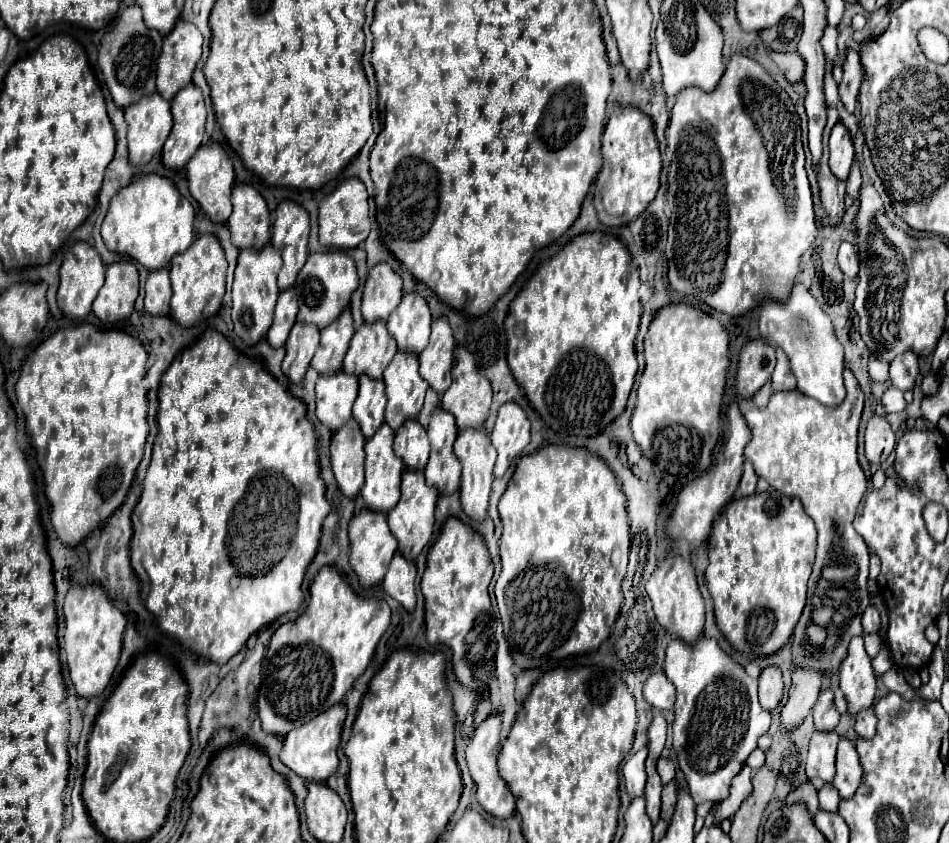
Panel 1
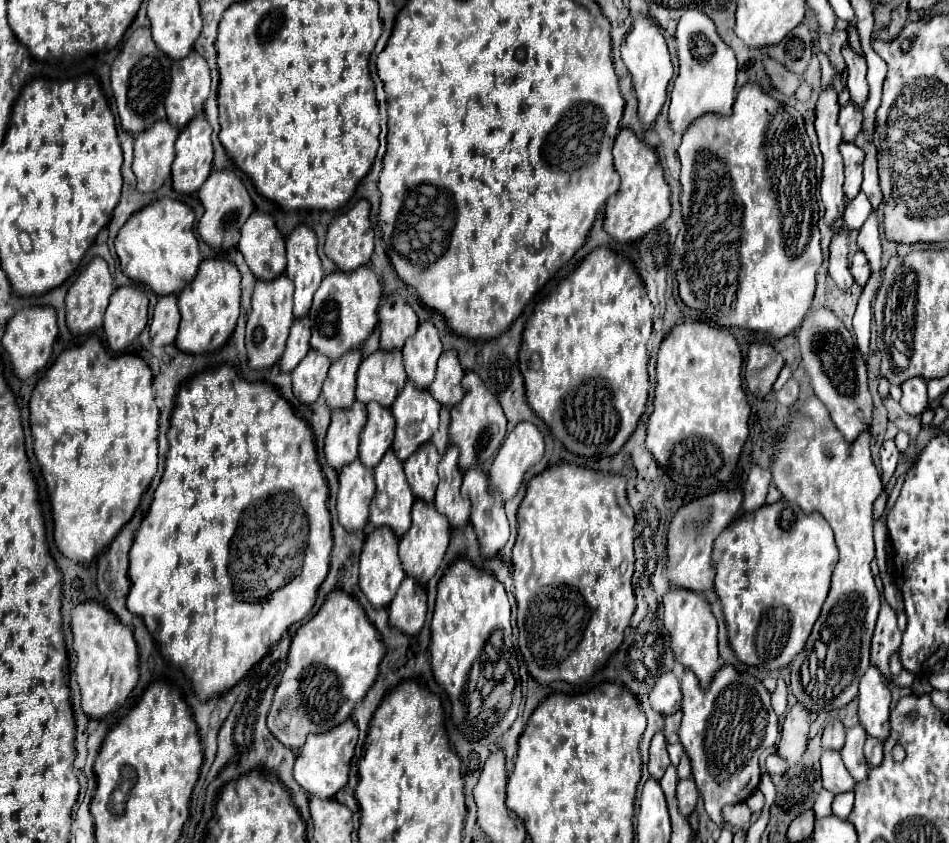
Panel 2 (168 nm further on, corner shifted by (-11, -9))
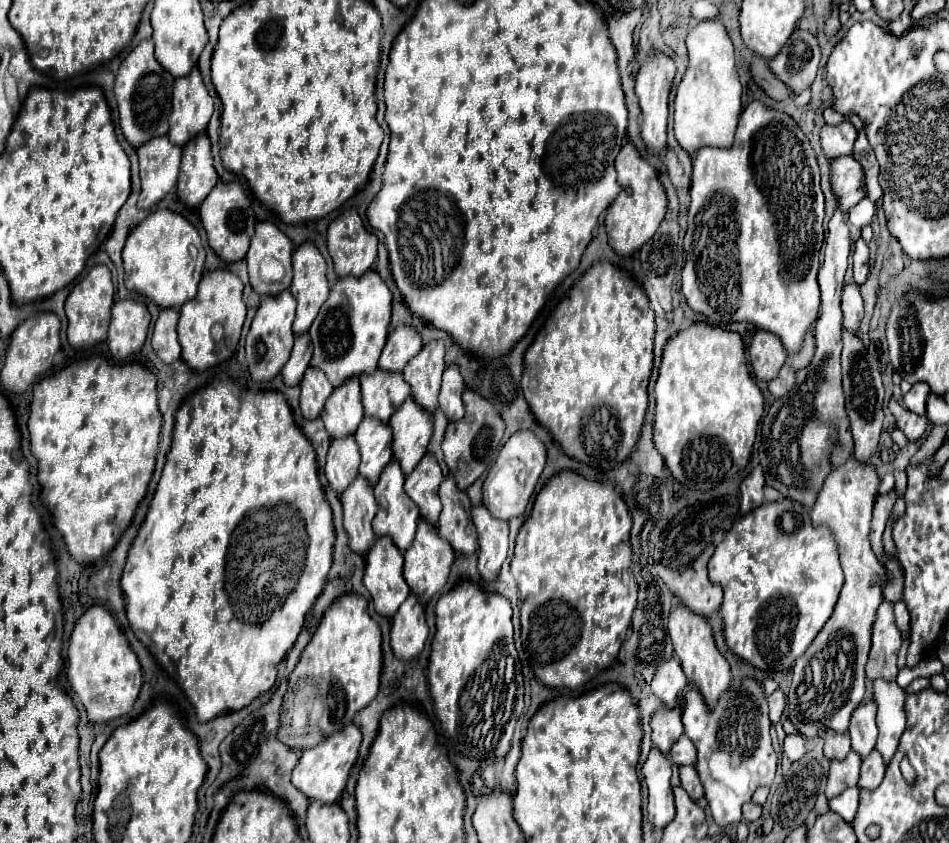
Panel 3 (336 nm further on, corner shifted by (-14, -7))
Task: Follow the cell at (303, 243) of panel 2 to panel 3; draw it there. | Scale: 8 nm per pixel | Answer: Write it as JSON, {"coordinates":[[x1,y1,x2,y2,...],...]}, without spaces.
{"coordinates":[[310,242,302,244,292,258,294,280,290,292,298,300,294,334,304,334,312,326,318,310,328,298,328,280,326,280,326,262,318,248]]}

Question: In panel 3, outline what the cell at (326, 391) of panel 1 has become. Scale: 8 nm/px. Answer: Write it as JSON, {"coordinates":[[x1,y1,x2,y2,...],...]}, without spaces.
{"coordinates":[[354,436,332,440,328,450,328,460,324,474,330,482,330,488,340,496,358,476,360,466,360,450,354,442]]}

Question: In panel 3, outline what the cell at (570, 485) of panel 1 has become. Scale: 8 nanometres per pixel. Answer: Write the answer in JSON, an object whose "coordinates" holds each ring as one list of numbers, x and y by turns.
{"coordinates":[[560,472,554,478,546,482,546,486,538,492,534,500,532,514,526,518,522,524,518,538,516,538,516,548,514,556,510,562,510,572,518,584,518,596,520,596,520,612,522,612,522,644,524,650,530,656,530,666,534,670,534,676,548,688,578,688,584,686,588,680,592,680,598,672,606,670,618,656,618,650,626,638,632,612,636,608,636,596,638,596,638,584,634,580,634,574,630,572,632,566,632,548,630,548,630,528,632,528,632,518,628,512,628,506,622,502,622,496,610,482,592,482,582,478,576,472]]}

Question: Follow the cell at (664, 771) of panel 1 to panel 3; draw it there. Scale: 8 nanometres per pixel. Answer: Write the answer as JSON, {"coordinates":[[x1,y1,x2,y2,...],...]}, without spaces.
{"coordinates":[[682,734,674,744,672,744,672,750,670,750,670,760,672,764,678,764,678,766,694,766,696,764,696,746,692,744,692,740]]}

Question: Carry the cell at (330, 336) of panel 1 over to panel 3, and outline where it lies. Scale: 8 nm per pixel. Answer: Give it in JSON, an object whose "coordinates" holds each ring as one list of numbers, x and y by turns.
{"coordinates":[[350,378,350,382,336,388,326,402,320,418,332,440,354,434,364,418,360,402,360,380]]}

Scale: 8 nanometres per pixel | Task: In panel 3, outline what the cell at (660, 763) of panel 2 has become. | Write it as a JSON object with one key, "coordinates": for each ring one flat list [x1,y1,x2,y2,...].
{"coordinates":[[660,706,650,714,650,726,652,726,652,744,668,754,672,744,680,738,682,734,682,720,680,720,680,708,668,708]]}

